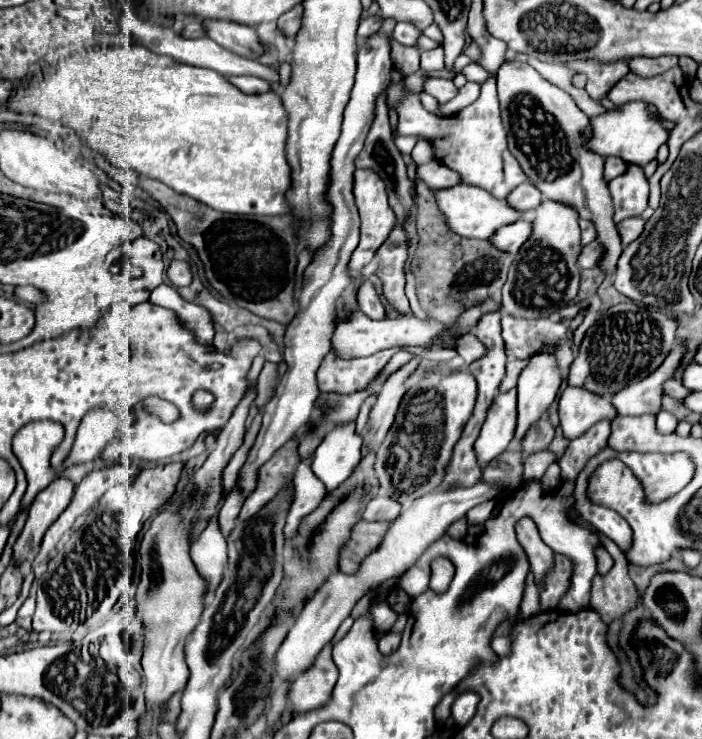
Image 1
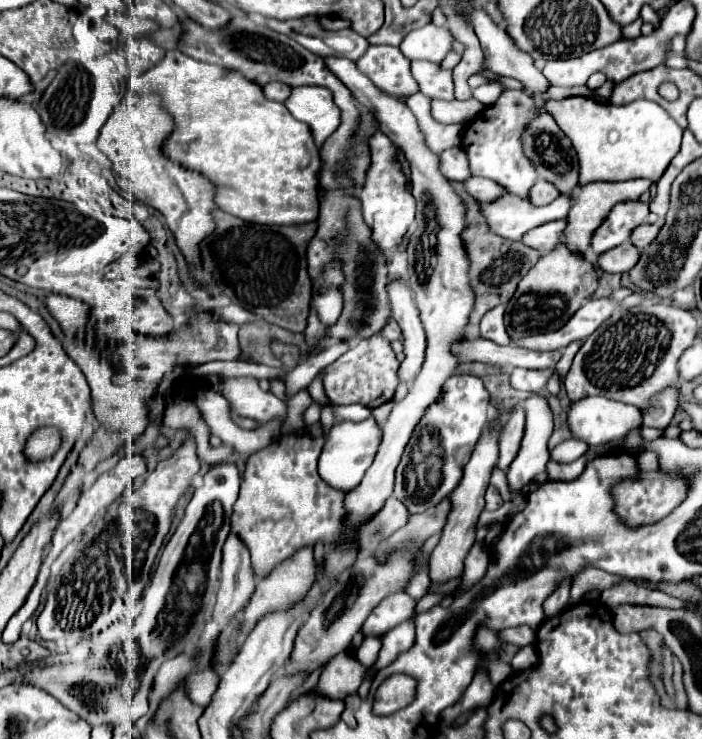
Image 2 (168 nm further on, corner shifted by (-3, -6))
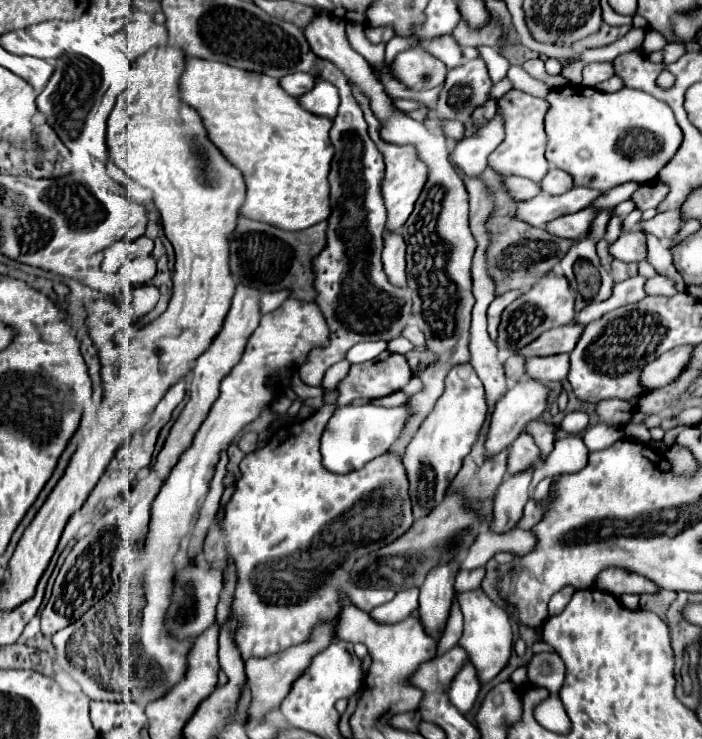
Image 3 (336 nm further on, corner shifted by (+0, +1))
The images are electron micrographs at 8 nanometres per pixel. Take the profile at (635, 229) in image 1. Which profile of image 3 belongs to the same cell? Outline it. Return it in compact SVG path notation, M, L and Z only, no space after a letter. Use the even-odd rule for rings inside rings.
M678 210L662 212L662 214L656 214L652 220L640 220L638 222L642 232L654 234L656 238L672 238L678 232L680 224L682 224L682 220L680 220Z

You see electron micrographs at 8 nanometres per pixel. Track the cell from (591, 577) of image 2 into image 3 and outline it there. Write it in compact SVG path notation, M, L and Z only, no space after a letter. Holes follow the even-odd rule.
M608 568L608 570L600 572L594 586L612 594L612 596L644 594L644 592L654 594L658 590L658 586L652 584L652 580L648 580L644 576L636 576L632 572L624 572L622 568Z

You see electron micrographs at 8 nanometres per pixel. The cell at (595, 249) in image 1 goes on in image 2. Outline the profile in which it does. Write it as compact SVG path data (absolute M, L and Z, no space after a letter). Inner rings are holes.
M627 241L615 247L613 251L599 255L599 267L605 273L627 273L631 271L631 267L635 267L635 263L639 261L639 255L641 251L631 241Z

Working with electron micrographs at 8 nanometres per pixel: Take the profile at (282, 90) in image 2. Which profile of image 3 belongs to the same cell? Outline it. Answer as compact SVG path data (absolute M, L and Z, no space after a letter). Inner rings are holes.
M296 72L296 74L282 76L278 82L284 88L284 92L288 92L294 98L296 96L302 96L304 92L308 92L314 86L314 78L308 76L308 74L304 74L304 72Z

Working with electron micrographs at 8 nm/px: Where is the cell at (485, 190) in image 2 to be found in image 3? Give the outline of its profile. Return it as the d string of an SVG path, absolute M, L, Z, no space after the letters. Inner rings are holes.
M504 176L502 186L506 194L512 196L514 200L528 200L540 192L540 186L536 182L520 178L520 176Z

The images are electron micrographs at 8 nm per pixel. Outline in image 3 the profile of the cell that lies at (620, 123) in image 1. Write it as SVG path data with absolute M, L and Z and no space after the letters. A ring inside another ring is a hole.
M568 84L552 88L544 100L548 102L546 158L568 172L574 186L604 192L630 180L654 180L682 142L682 130L670 106L642 90L622 88L606 94L596 88Z

